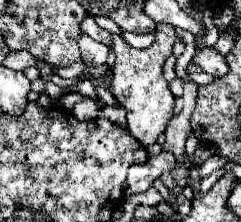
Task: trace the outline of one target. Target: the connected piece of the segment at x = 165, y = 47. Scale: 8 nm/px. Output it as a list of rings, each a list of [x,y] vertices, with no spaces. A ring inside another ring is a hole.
[[[92,16],[80,22],[80,30],[88,34],[90,38],[98,40],[98,34],[102,34],[100,42],[108,44],[116,52],[116,62],[112,68],[112,94],[118,100],[118,104],[128,112],[128,130],[132,136],[142,144],[150,146],[158,140],[158,136],[166,130],[170,118],[174,116],[174,94],[168,88],[166,78],[162,76],[162,64],[172,54],[172,46],[176,42],[176,30],[168,24],[158,24],[156,28],[156,42],[146,50],[136,50],[128,46],[122,36],[112,36],[106,30],[100,28]]]

